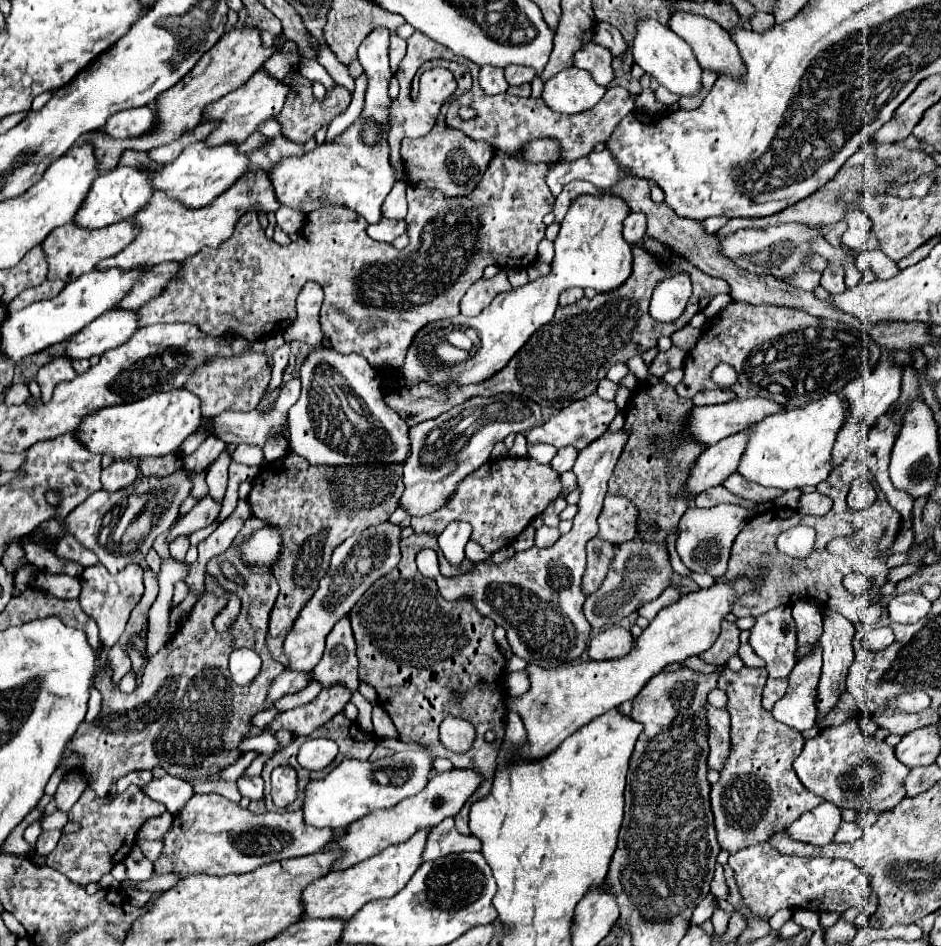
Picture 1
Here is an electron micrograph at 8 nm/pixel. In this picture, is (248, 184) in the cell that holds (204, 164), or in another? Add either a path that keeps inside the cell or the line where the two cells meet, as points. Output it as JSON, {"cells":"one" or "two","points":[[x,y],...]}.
{"cells":"two","points":[[203,207],[211,205],[221,193],[224,193],[250,169]]}

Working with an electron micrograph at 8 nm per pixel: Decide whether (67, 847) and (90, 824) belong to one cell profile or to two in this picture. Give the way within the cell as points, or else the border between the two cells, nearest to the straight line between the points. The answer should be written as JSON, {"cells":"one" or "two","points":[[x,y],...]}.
{"cells":"one","points":[[81,840]]}

